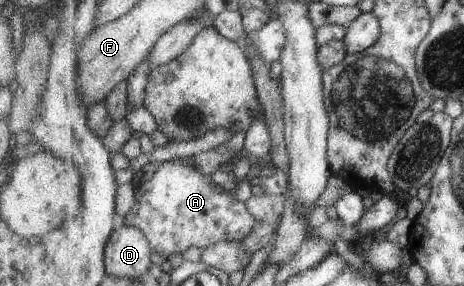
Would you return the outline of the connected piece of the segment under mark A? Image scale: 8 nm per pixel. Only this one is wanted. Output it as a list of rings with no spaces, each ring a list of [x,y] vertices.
[[[174,158],[161,163],[150,180],[136,187],[136,201],[120,223],[141,228],[148,236],[152,252],[166,259],[197,246],[201,250],[211,243],[242,241],[253,232],[256,216],[245,201],[235,200],[229,191],[219,188],[197,170],[193,158]]]

